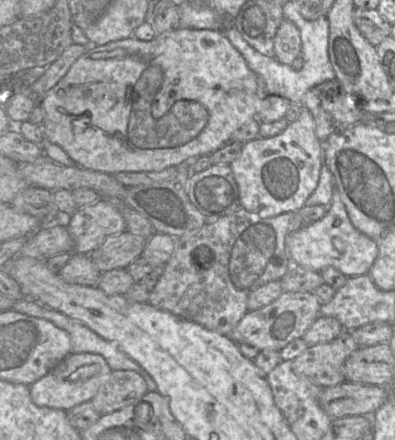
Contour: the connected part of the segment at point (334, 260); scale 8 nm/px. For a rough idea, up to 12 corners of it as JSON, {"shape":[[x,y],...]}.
{"shape":[[338,190],[326,214],[288,233],[293,266],[368,274],[375,241],[351,223]]}

